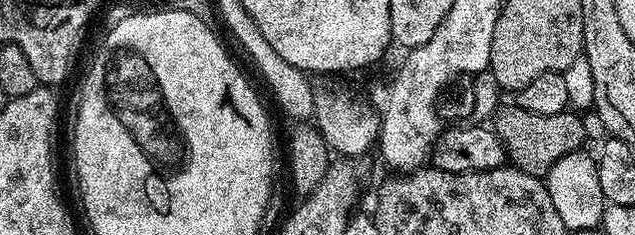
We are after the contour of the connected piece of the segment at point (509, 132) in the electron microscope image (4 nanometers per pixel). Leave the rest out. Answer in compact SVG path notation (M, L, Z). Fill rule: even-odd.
M515 106L501 107L494 117L494 131L502 142L507 159L526 174L547 177L548 171L560 158L579 152L584 145L584 124L572 110L558 114L530 114Z

